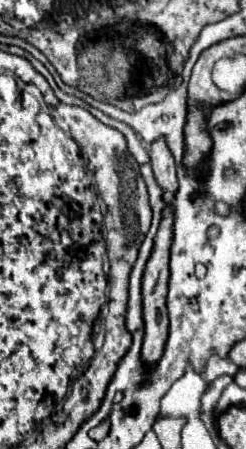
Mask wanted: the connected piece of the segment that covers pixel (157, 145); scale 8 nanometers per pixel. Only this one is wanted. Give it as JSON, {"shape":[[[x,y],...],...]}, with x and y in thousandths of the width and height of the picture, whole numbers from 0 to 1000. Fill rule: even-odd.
{"shape":[[[638,307],[614,316],[614,370],[622,370],[622,388],[638,396],[638,405],[671,419],[679,428],[679,445],[703,441],[711,432],[711,414],[720,414],[720,392],[711,392],[711,352],[687,339],[687,325],[671,321],[671,312]]]}

